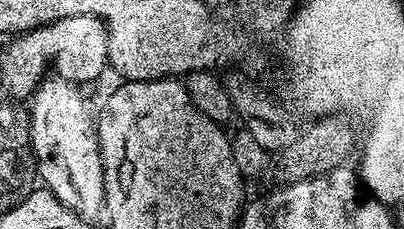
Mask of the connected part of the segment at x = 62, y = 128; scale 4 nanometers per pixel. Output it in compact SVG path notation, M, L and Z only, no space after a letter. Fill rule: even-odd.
M48 77L44 80L40 81L34 92L31 94L29 98L28 104L30 104L30 113L28 112L28 120L27 120L27 131L29 135L29 150L32 156L32 161L34 164L34 171L37 171L39 179L44 183L43 188L53 194L55 198L57 198L58 202L60 202L65 209L70 210L74 213L81 213L80 211L88 211L90 210L94 203L98 202L98 204L105 198L105 193L103 191L103 173L102 173L102 160L101 154L97 147L97 140L94 134L94 129L92 126L92 121L86 117L86 111L75 91L77 89L71 82L66 82L62 78L59 77Z

